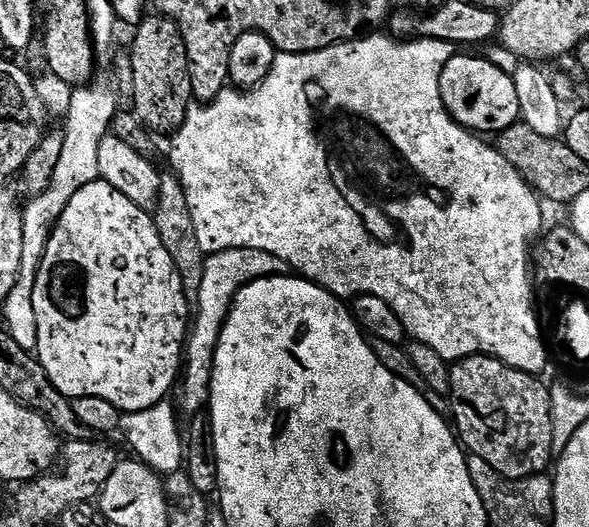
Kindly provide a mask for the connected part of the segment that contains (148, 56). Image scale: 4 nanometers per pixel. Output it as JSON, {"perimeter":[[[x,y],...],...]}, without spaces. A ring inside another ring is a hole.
{"perimeter":[[[167,17],[145,18],[135,28],[136,40],[132,43],[134,85],[130,99],[136,102],[134,111],[153,132],[175,133],[186,121],[193,102],[188,51],[178,23]]]}

